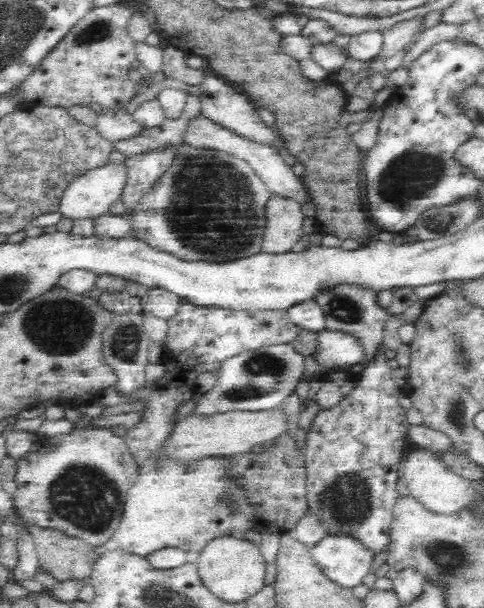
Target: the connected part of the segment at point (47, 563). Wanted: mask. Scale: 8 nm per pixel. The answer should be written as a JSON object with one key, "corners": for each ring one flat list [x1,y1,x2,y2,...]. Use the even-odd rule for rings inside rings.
{"corners":[[35,524,29,526,30,537,36,548,39,560,38,564,51,574,57,581,87,580,91,576,96,560,99,560,99,555,96,555,93,548,85,544,82,540,65,536,61,531,53,528,41,528]]}

